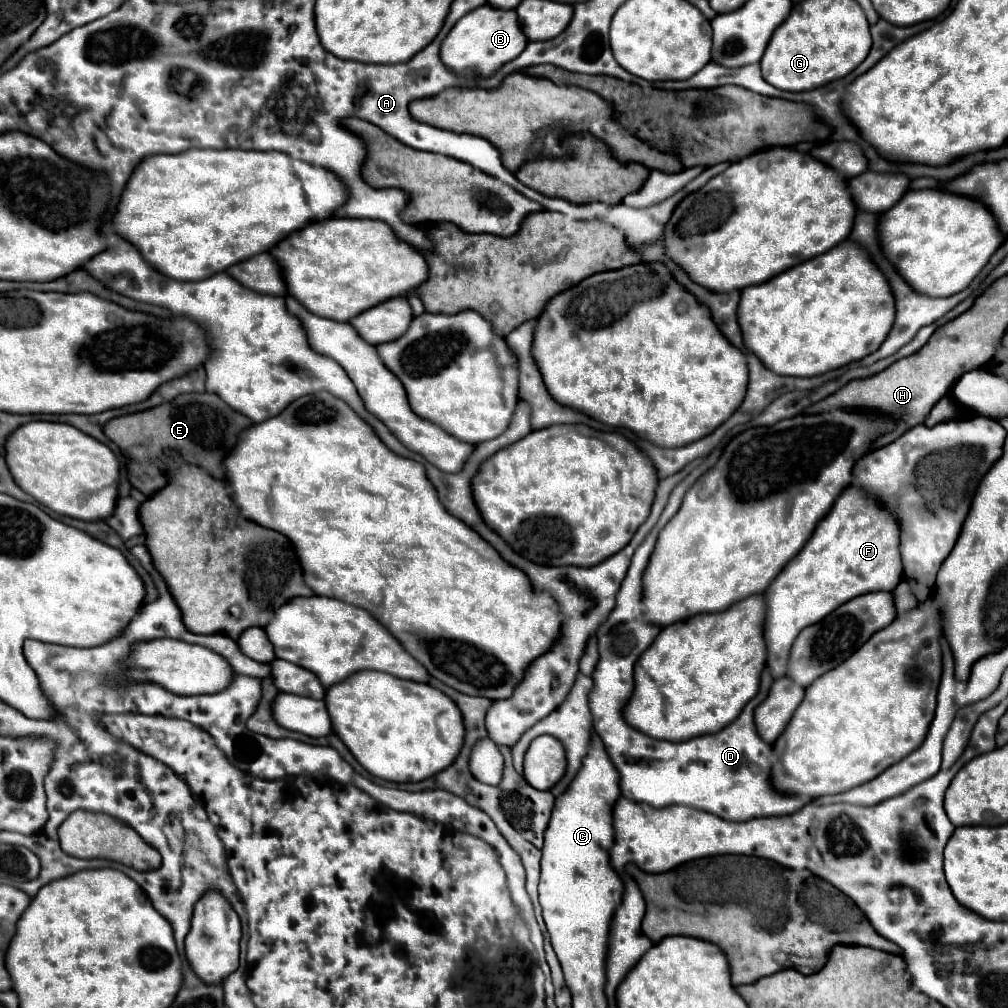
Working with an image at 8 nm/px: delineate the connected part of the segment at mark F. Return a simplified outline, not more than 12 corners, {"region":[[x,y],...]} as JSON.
{"region":[[847,487],[763,591],[767,669],[901,581],[895,517]]}

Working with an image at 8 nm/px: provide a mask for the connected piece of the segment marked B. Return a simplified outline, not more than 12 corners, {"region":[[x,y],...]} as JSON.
{"region":[[481,5],[441,45],[457,75],[483,79],[527,45],[515,11]]}

